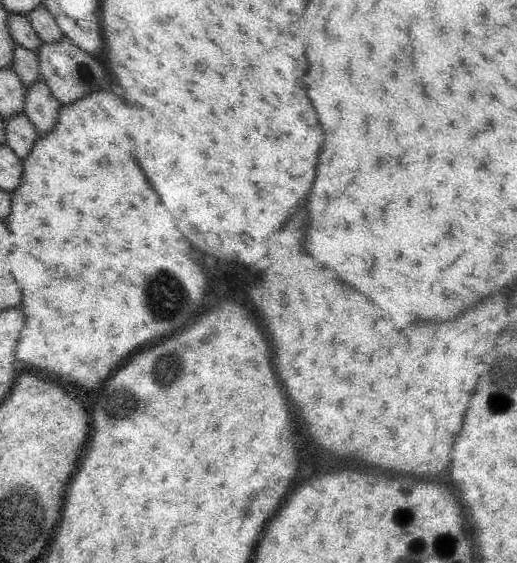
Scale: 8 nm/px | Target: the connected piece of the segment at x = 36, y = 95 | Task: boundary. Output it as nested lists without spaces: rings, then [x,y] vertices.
[[[39,77],[34,84],[26,86],[24,112],[39,134],[48,134],[54,130],[60,116],[60,104],[42,78]]]

